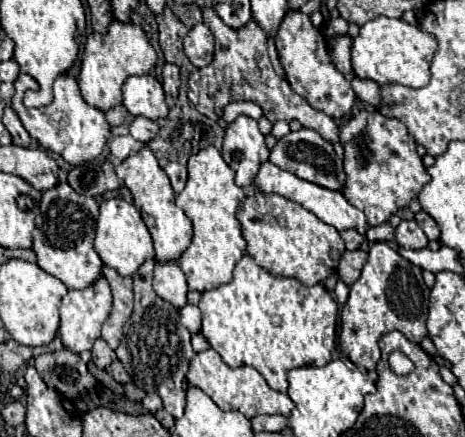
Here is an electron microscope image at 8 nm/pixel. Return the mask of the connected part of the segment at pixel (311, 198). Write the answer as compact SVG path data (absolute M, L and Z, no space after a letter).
M262 163L258 175L256 175L256 185L260 191L264 193L278 193L286 199L292 199L296 203L300 203L304 209L312 211L316 217L320 217L324 223L336 227L338 231L342 229L358 229L360 233L366 233L368 229L368 223L366 223L366 215L356 209L354 205L350 205L344 195L340 191L332 191L332 189L322 189L320 185L314 185L310 181L302 181L300 177L296 177L294 173L286 171L286 169L278 169L276 165L272 163Z

